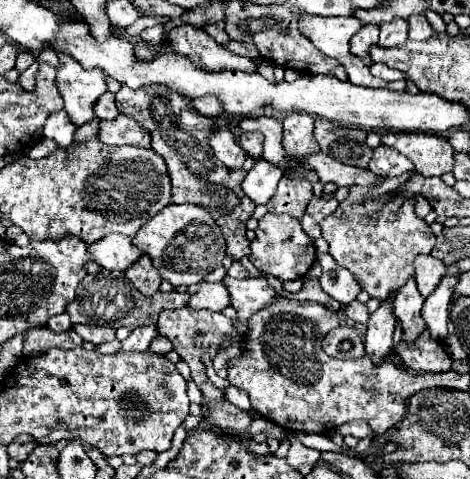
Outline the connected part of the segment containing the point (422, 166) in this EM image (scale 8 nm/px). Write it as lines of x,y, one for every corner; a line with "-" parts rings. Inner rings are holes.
386,132
382,142
412,160
416,172
426,178
442,176
454,168
452,146
442,136
428,132

